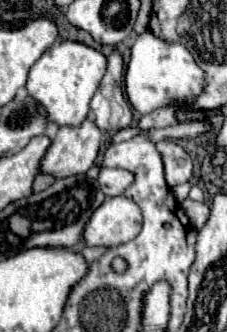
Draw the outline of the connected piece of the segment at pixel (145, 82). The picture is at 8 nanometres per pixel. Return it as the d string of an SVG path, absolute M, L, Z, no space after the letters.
M146 30L144 34L136 38L132 46L130 62L126 66L126 94L128 94L130 104L140 114L148 114L162 106L174 106L174 108L184 110L186 116L190 116L192 120L200 120L204 118L204 112L186 110L186 102L190 96L200 94L204 84L206 84L204 72L198 68L198 64L194 62L186 46L160 40L150 30Z

